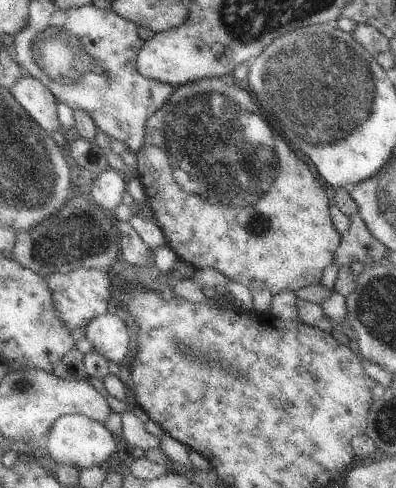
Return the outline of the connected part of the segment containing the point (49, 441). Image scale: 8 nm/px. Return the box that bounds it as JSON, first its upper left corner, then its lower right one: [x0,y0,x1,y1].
[45,415,118,470]

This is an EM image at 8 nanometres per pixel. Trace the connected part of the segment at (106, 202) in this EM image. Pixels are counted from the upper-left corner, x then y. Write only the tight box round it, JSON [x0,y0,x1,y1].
[86,168,128,213]

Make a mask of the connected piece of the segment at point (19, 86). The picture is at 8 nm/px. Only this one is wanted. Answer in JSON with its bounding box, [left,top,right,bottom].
[9,73,60,132]

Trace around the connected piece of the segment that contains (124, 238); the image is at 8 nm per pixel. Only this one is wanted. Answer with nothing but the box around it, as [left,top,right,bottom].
[116,220,152,266]

